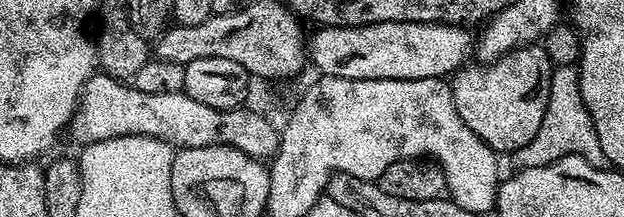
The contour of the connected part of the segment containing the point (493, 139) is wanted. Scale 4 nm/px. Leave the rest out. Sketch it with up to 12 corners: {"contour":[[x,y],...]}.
{"contour":[[537,43],[466,64],[455,111],[498,154],[543,123],[554,68]]}

